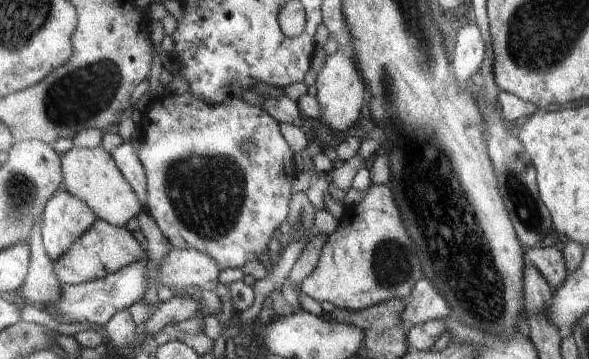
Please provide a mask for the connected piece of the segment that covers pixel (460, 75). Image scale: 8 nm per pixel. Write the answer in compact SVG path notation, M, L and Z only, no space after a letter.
M469 21L469 25L461 27L455 33L451 49L450 67L455 78L461 81L469 77L476 78L483 59L485 59L485 43L477 26Z

